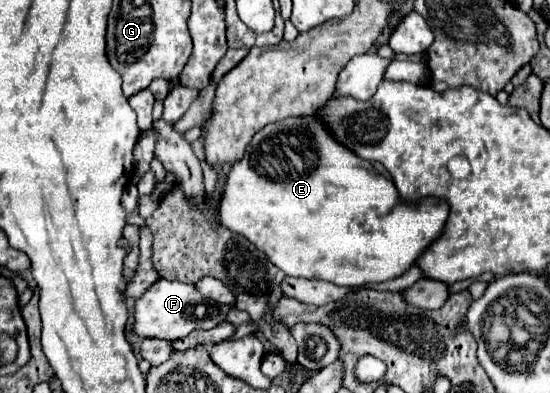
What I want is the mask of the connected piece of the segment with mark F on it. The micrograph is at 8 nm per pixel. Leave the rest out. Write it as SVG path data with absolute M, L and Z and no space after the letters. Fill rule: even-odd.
M159 278L135 302L133 334L137 334L139 338L161 338L161 340L175 342L175 340L185 338L193 330L211 330L213 326L217 326L219 322L225 320L227 312L229 312L229 306L205 300L193 284L183 284L183 282L177 282L177 280ZM197 304L207 304L203 314L201 314L201 320L195 316Z

